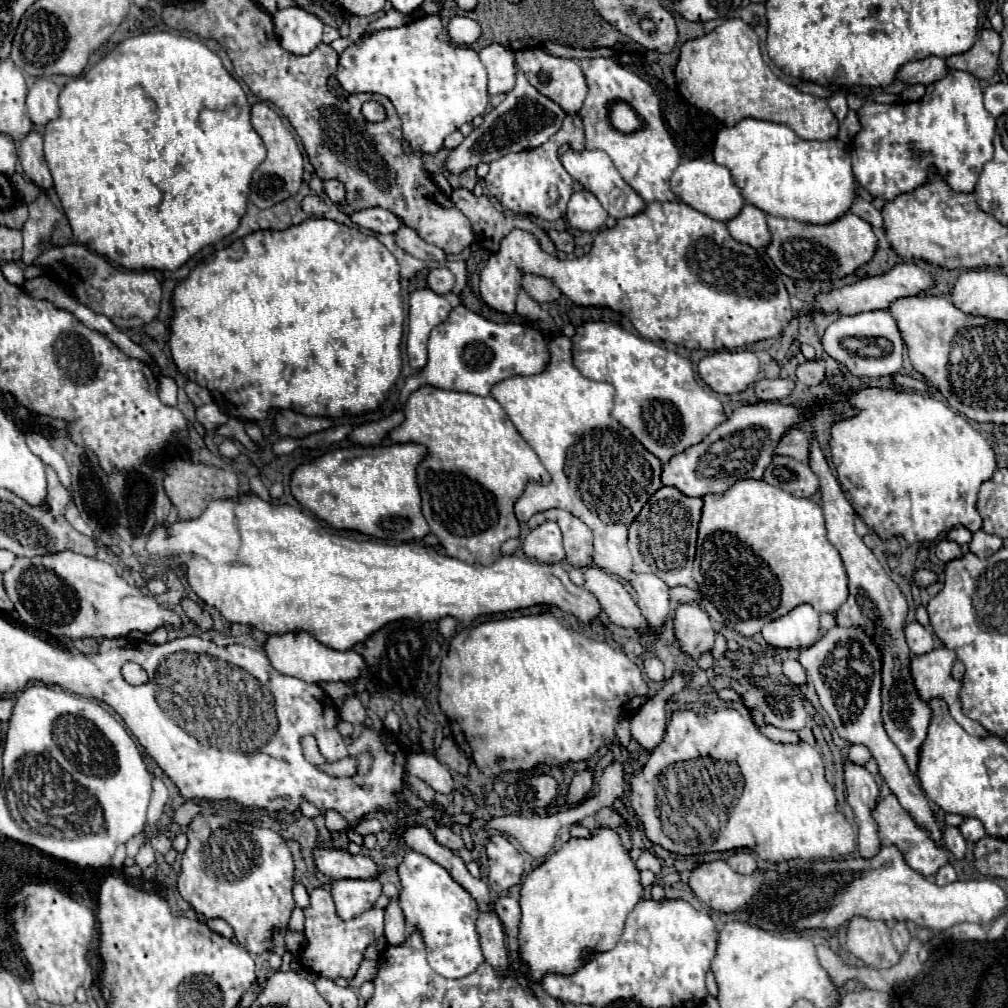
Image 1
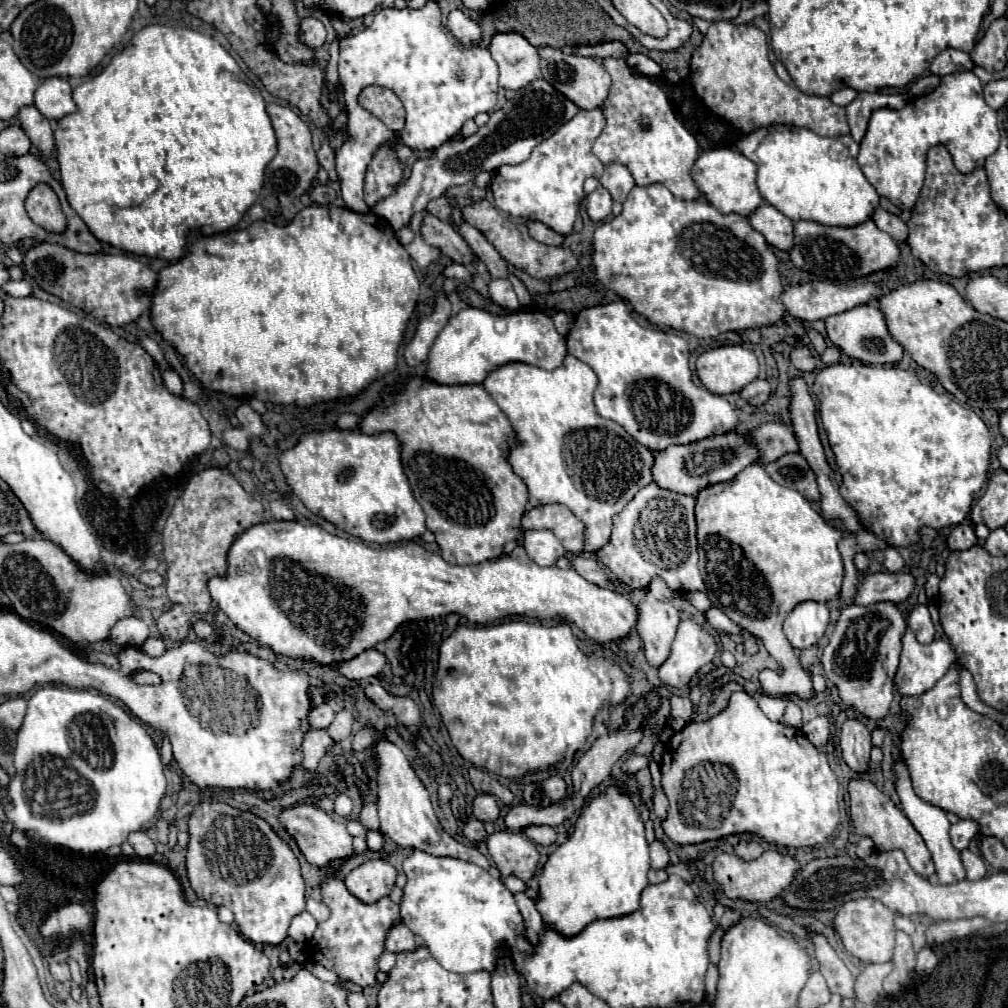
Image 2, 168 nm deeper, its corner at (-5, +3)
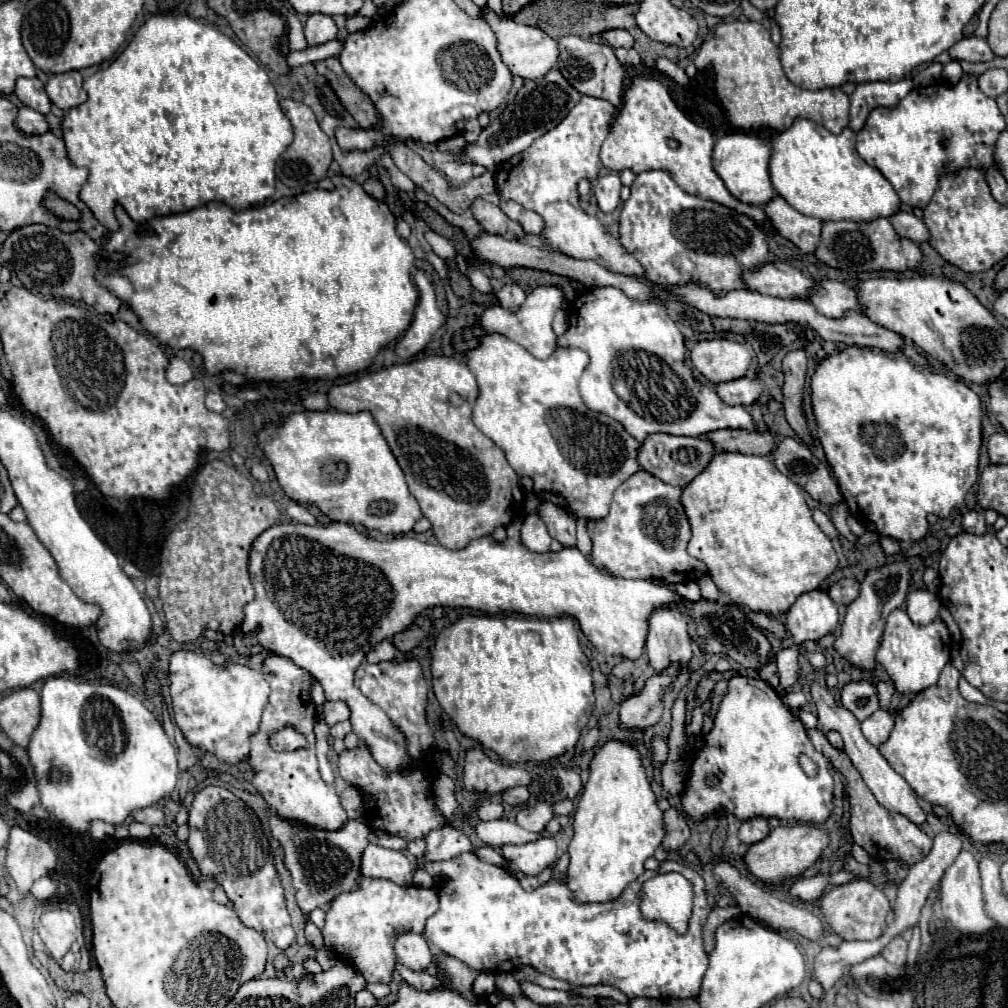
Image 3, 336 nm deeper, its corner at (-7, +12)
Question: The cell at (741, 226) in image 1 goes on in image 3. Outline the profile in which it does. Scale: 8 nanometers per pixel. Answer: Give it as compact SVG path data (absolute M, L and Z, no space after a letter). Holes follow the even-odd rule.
M775 196L775 200L771 200L763 208L767 216L771 216L771 224L775 224L775 230L783 238L791 240L803 252L815 252L821 240L821 226L825 224L823 220L797 212L785 202L783 196Z

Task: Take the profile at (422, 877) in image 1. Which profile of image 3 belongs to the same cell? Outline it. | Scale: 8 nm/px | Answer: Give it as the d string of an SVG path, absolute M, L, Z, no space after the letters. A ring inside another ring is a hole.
M475 854L455 856L447 862L423 864L421 868L427 870L429 874L441 874L447 880L439 894L439 910L427 920L425 938L431 940L447 956L453 956L463 964L467 964L471 970L511 972L521 966L533 966L545 976L567 980L577 986L595 986L595 984L615 986L629 998L645 996L645 998L667 1000L667 998L695 998L699 994L701 980L707 970L707 954L703 948L703 924L711 912L711 906L707 904L703 878L687 864L675 860L663 860L657 870L645 870L637 880L633 880L619 898L609 902L587 902L587 904L575 902L565 876L551 878L537 890L527 892L521 888L519 880L511 872L507 872L501 866L481 862ZM663 872L679 872L687 880L691 880L695 888L693 916L689 920L689 930L683 936L675 934L663 922L643 920L639 910L637 892L641 884Z

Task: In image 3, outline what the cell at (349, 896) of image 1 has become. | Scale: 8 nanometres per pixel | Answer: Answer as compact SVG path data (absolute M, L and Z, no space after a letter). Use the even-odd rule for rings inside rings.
M369 844L363 852L361 872L367 878L387 878L399 886L413 884L413 866L399 850Z

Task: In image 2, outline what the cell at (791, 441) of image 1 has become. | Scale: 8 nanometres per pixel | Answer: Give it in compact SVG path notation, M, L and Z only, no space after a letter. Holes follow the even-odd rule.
M763 423L757 429L753 429L751 433L753 433L753 441L757 441L757 447L761 449L763 463L771 463L785 453L797 453L799 451L795 431L789 425Z

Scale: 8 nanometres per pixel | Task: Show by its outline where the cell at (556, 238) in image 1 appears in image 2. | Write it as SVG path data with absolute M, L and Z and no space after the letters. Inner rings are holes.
M529 221L527 225L529 225L529 233L533 233L533 239L535 241L541 241L541 243L553 245L553 247L561 247L563 241L565 241L565 235L553 231L551 227L547 227L541 221Z

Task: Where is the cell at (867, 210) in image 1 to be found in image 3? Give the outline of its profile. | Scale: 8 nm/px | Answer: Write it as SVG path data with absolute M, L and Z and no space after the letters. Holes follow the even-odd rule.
M897 212L889 220L891 220L891 224L899 236L909 238L915 244L927 244L929 242L929 230L923 224L923 220L919 220L915 214Z

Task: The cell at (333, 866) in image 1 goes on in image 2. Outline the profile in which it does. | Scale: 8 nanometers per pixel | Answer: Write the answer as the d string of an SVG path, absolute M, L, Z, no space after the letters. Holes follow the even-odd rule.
M297 805L291 809L285 809L279 815L281 825L289 831L289 835L295 837L301 853L305 855L305 859L315 865L315 867L327 867L331 861L341 859L347 861L353 857L353 843L351 843L351 835L347 833L343 823L335 823L325 811L315 809L311 805Z

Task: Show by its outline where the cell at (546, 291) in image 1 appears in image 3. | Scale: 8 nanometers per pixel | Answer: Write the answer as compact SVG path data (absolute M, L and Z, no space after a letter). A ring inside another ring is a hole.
M475 198L471 204L471 212L475 216L475 220L485 228L485 232L489 234L497 234L503 236L507 240L519 240L525 236L523 228L519 224L515 224L511 218L507 218L499 206L485 202L483 198Z

